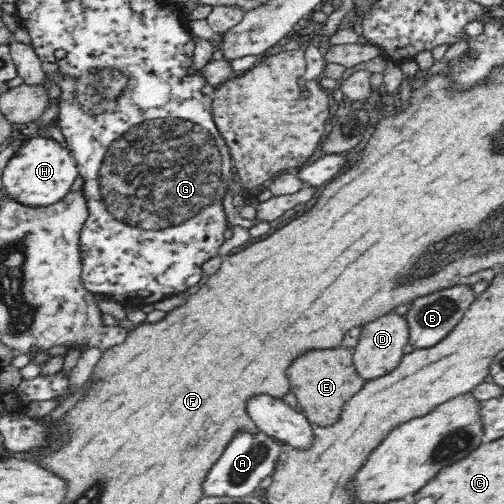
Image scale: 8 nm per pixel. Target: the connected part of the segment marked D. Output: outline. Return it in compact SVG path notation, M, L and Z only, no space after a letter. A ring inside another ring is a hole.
M394 311L379 315L378 318L371 319L370 322L361 326L358 344L353 349L353 361L362 379L370 381L385 376L394 372L402 364L402 357L405 356L404 346L409 343L410 329L405 314L396 314Z

